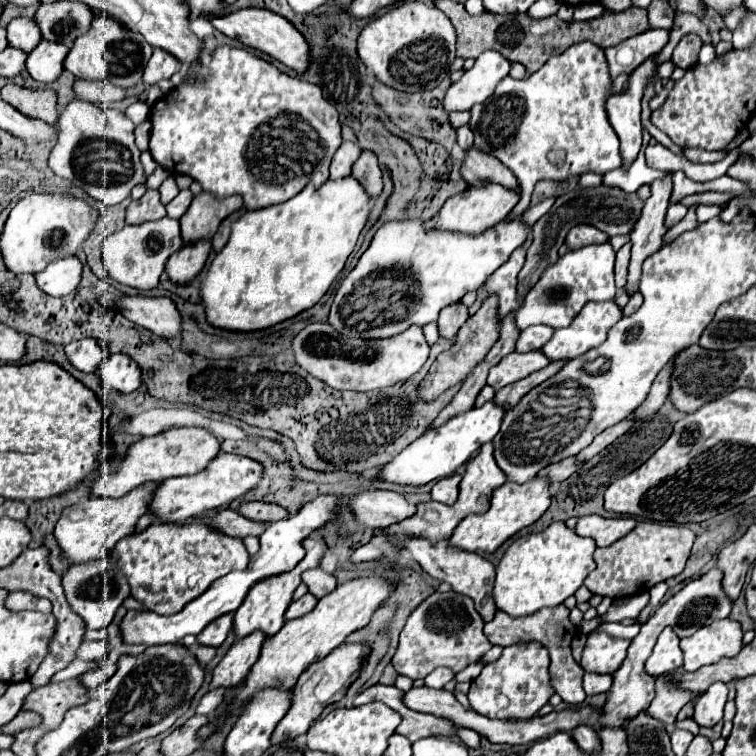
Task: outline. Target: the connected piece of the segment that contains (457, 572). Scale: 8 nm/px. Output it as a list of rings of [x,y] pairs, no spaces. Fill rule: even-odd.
[[[412,539],[406,543],[406,549],[414,555],[414,559],[422,565],[422,569],[428,575],[432,575],[438,581],[448,583],[452,587],[452,591],[468,595],[474,601],[476,611],[482,615],[484,621],[490,621],[494,617],[496,603],[492,597],[492,587],[494,587],[494,579],[496,579],[496,567],[488,559],[484,559],[476,553],[454,551],[452,547],[448,547],[448,541],[442,541],[438,545],[430,545],[424,539]]]

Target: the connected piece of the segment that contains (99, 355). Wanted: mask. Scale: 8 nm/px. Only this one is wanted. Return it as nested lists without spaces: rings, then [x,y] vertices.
[[[88,337],[88,339],[78,339],[78,341],[72,341],[66,345],[66,357],[70,359],[70,363],[74,367],[78,367],[80,371],[96,371],[106,355],[102,343],[94,337]]]

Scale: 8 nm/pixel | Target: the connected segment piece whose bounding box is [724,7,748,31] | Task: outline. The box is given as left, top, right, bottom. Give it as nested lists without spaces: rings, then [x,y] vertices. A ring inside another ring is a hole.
[[[738,7],[738,9],[730,11],[730,15],[726,15],[726,17],[724,17],[726,27],[728,27],[730,31],[734,31],[734,29],[736,29],[736,27],[742,23],[742,19],[744,19],[746,11],[748,11],[748,7]]]

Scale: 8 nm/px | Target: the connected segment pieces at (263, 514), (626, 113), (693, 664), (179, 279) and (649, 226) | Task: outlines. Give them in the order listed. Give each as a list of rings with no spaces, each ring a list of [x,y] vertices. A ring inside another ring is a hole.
[[[244,501],[240,503],[238,511],[254,521],[280,521],[288,517],[288,511],[278,503],[264,503],[264,501]]]
[[[658,53],[648,57],[640,67],[636,67],[630,77],[628,77],[628,85],[626,85],[626,91],[614,95],[608,99],[606,103],[606,113],[608,113],[608,119],[620,139],[620,155],[622,155],[622,167],[630,167],[630,163],[636,159],[640,147],[642,147],[642,97],[644,97],[644,91],[646,91],[646,85],[658,77],[658,67],[660,63],[656,61]]]
[[[718,619],[680,641],[684,671],[696,671],[720,657],[732,657],[742,649],[742,625],[734,619]]]
[[[198,241],[194,245],[186,245],[180,251],[176,251],[174,255],[170,255],[170,259],[166,263],[166,273],[168,273],[170,281],[174,281],[178,285],[186,285],[186,283],[194,281],[200,275],[200,271],[204,269],[210,249],[212,247],[208,241]]]
[[[672,171],[664,173],[662,179],[656,179],[652,183],[652,197],[644,203],[642,215],[636,221],[632,233],[630,233],[630,243],[632,243],[632,259],[630,259],[630,269],[628,269],[628,295],[636,291],[638,285],[638,275],[642,273],[642,263],[648,255],[658,251],[662,247],[662,237],[666,233],[664,227],[664,215],[668,209],[668,199],[670,199],[670,189],[672,189]]]

